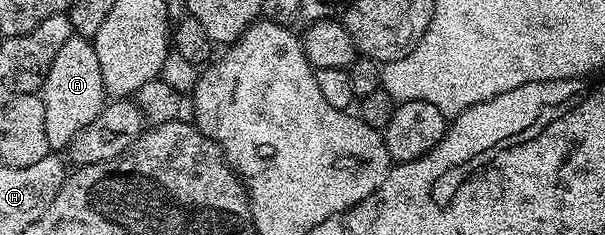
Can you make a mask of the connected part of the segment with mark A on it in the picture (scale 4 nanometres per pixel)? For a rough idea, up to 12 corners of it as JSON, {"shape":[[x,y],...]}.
{"shape":[[89,38],[60,47],[42,84],[48,143],[63,150],[106,104]]}

